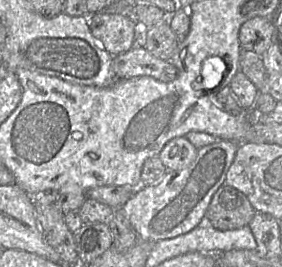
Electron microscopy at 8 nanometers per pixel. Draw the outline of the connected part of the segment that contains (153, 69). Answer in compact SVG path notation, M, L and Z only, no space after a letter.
M141 45L113 56L112 67L119 79L150 76L162 82L170 82L178 74L177 68L169 61L150 54Z

